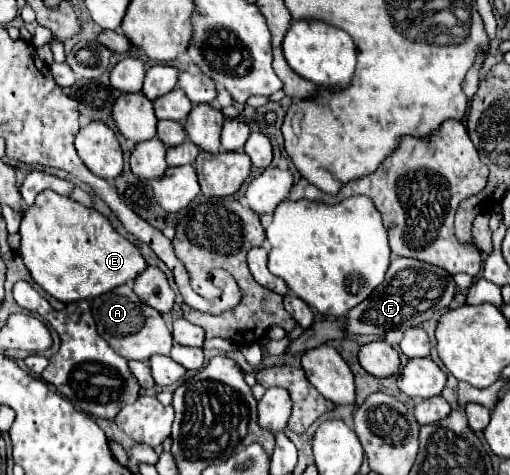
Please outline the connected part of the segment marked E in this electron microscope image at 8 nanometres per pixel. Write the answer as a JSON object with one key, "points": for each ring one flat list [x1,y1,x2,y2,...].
{"points":[[43,190,35,204,27,208,21,220,21,246,19,256,23,258,27,270,31,272,33,280,49,292,55,300,61,300,65,304,77,302,77,300,93,300,105,292,111,292,113,288,127,284,135,276,139,276,145,270,145,260,135,244,131,244,127,238,117,234,109,220,97,212,95,208,87,208,67,196,61,196,53,190]]}

